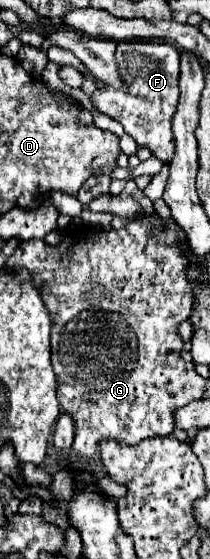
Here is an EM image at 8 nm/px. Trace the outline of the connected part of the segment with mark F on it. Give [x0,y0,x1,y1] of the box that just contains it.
[91,42,179,164]

